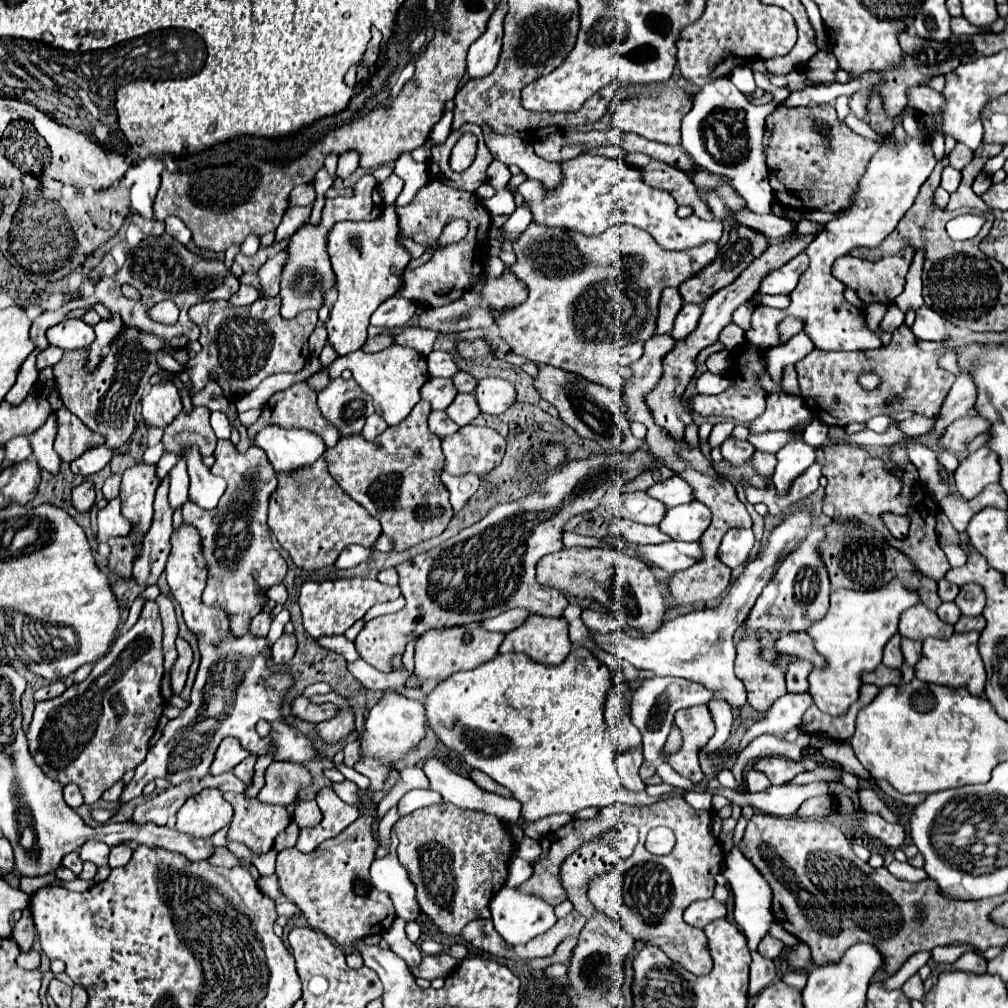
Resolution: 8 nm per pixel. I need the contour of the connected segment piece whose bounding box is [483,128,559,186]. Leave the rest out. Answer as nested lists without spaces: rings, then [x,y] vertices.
[[[483,128],[485,142],[491,154],[503,164],[519,166],[529,178],[541,180],[545,186],[555,186],[559,180],[559,166],[547,162],[533,152],[533,146],[523,142],[519,136],[495,136],[489,128]]]

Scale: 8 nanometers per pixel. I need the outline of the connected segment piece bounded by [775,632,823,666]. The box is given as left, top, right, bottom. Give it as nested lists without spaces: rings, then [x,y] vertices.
[[[789,632],[787,636],[775,638],[775,650],[785,656],[803,658],[817,666],[823,666],[823,658],[819,658],[819,654],[815,654],[813,642],[805,632]]]

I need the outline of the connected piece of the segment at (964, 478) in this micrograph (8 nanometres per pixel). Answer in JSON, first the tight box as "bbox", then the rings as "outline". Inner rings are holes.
{"bbox":[955,448,1001,500],"outline":[[[979,448],[977,452],[965,456],[959,462],[959,468],[955,470],[955,484],[959,494],[965,500],[973,500],[987,484],[997,484],[1001,474],[999,458],[987,450]]]}

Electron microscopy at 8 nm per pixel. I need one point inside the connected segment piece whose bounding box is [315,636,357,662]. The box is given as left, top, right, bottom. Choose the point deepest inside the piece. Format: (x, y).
(340, 644)

